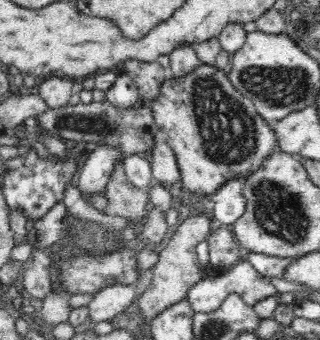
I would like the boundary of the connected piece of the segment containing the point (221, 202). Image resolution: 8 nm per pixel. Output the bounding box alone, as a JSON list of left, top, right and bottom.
[206,178,246,227]

